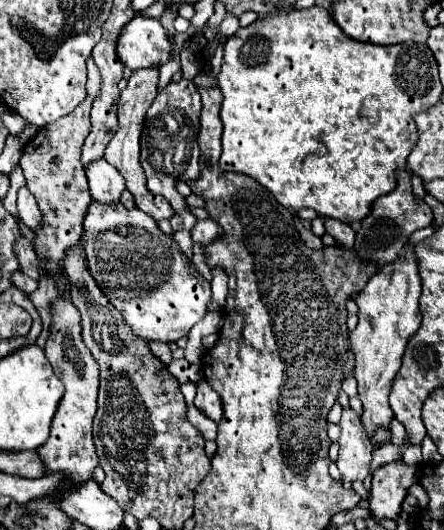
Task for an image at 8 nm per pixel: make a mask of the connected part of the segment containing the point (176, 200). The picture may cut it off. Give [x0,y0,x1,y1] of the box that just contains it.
[140,79,200,267]

